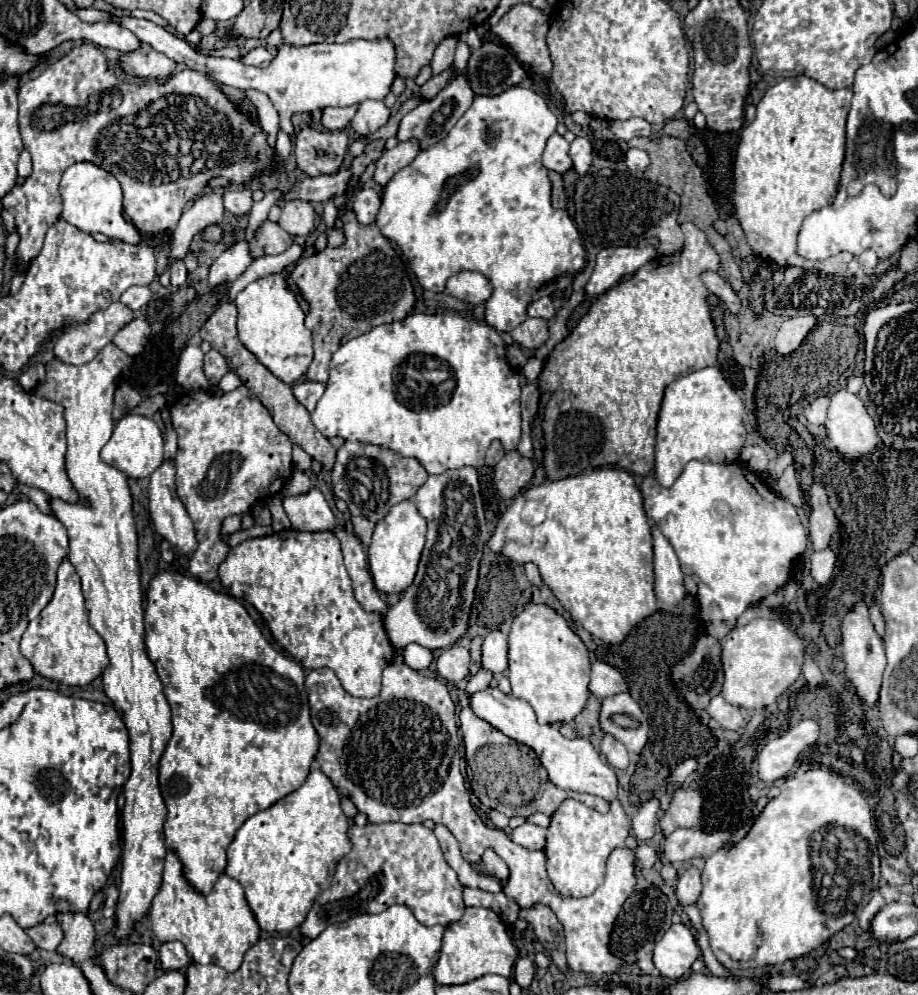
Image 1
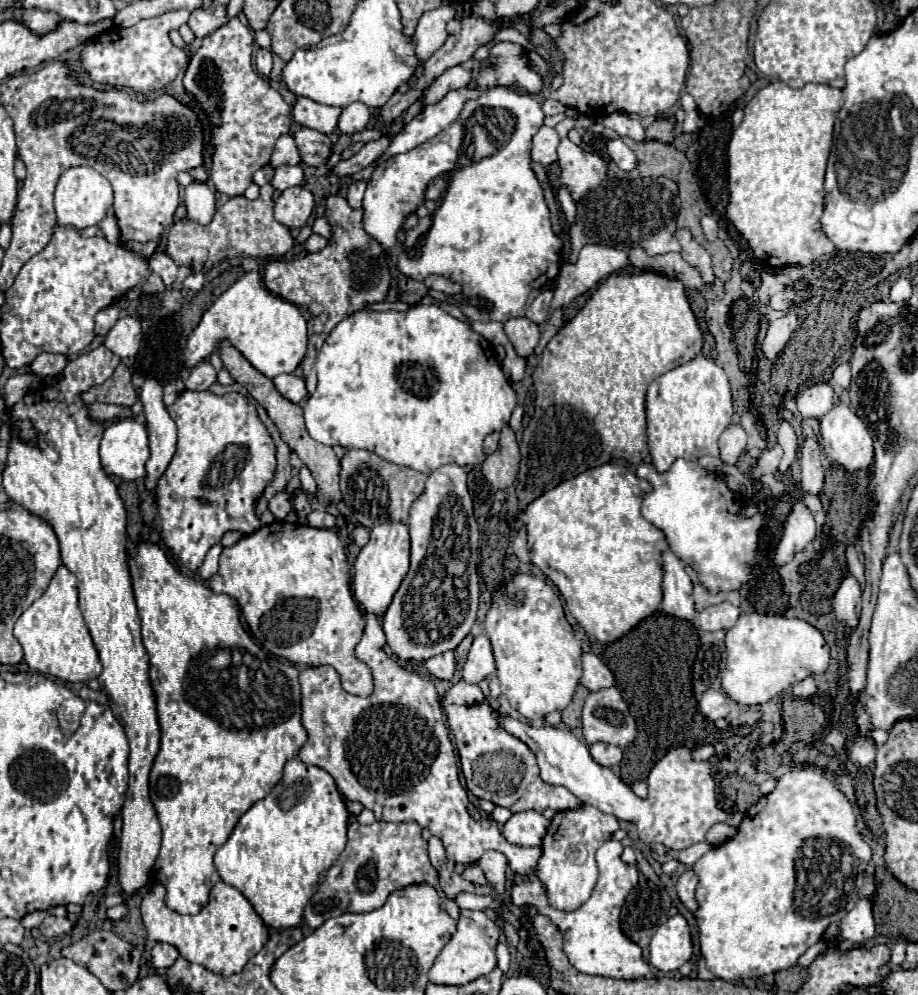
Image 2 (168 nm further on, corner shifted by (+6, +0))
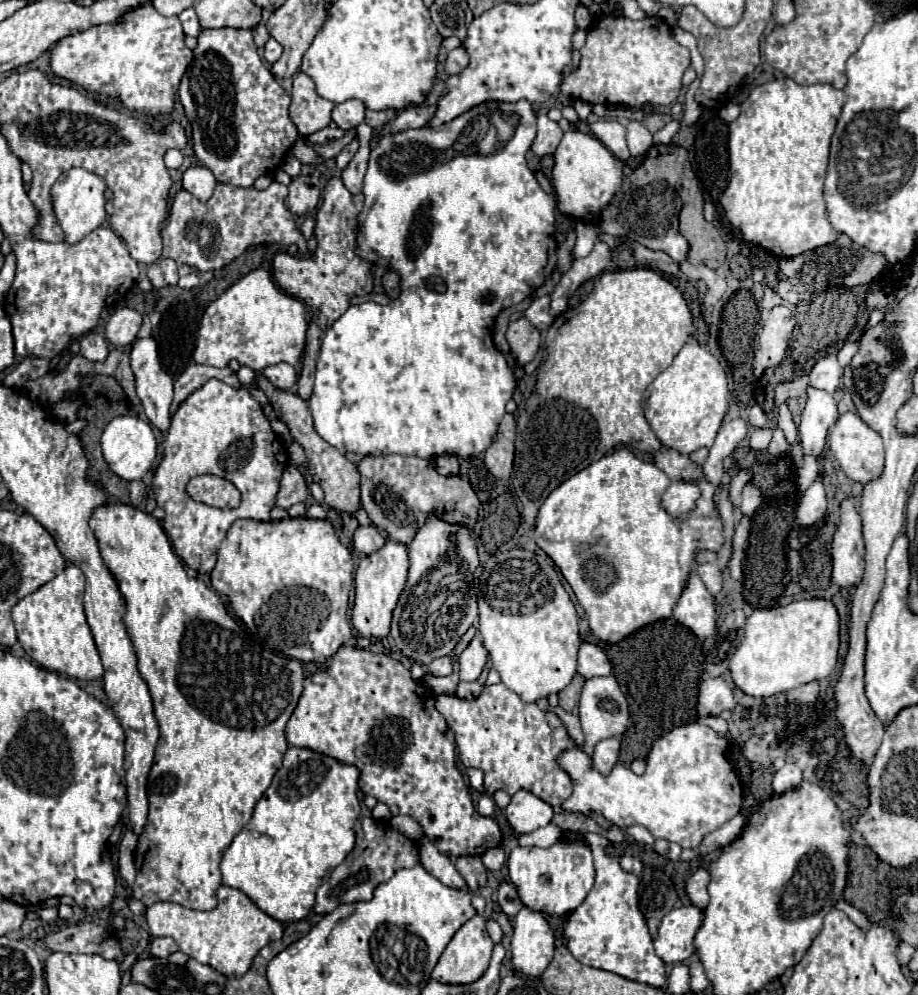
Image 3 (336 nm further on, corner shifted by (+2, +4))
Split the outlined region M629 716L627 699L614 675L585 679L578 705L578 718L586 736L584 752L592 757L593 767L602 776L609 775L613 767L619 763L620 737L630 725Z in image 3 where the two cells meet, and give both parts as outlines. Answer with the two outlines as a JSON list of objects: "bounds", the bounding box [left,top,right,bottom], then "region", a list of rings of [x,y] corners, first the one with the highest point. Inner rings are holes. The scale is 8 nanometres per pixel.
[{"bounds":[578,675,630,756],"region":[[[614,675],[593,676],[585,679],[578,705],[578,718],[586,736],[584,752],[591,756],[599,741],[609,737],[621,737],[630,725],[629,716],[627,699]]]},{"bounds":[591,737,620,776],"region":[[[609,737],[599,741],[594,747],[591,755],[593,767],[595,767],[595,770],[600,772],[602,776],[609,775],[613,767],[619,763],[620,746],[620,737]]]}]

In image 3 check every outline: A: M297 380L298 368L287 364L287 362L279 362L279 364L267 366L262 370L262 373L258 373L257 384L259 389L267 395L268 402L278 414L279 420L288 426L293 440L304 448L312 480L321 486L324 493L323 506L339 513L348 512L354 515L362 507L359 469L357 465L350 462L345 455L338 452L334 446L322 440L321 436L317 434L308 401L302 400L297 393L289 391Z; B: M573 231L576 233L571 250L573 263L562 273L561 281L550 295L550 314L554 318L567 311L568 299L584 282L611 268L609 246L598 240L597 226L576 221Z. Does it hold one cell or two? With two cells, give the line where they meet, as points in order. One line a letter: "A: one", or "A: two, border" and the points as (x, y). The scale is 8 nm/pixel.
A: two, border (262, 372), (262, 375), (270, 383), (278, 388), (288, 390)
B: two, border (598, 240), (593, 244), (589, 253), (573, 261)

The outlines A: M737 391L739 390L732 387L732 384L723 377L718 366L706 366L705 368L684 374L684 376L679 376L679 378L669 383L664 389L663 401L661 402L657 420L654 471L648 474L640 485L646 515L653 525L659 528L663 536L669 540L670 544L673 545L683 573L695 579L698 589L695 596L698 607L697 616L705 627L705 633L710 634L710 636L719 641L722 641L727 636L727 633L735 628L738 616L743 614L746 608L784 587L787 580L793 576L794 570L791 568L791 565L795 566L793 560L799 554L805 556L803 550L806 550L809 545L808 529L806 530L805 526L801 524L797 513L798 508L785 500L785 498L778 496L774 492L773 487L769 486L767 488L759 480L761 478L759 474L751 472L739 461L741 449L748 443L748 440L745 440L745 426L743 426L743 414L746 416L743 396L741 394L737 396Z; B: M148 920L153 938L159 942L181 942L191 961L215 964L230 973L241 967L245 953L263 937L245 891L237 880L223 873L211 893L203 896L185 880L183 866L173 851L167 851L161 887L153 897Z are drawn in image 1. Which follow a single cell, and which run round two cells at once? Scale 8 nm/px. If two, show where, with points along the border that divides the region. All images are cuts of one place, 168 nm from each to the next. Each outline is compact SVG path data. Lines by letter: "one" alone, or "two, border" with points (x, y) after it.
A: two, border (738, 460), (713, 462), (691, 459), (674, 482), (667, 487), (655, 478), (653, 472)
B: one

